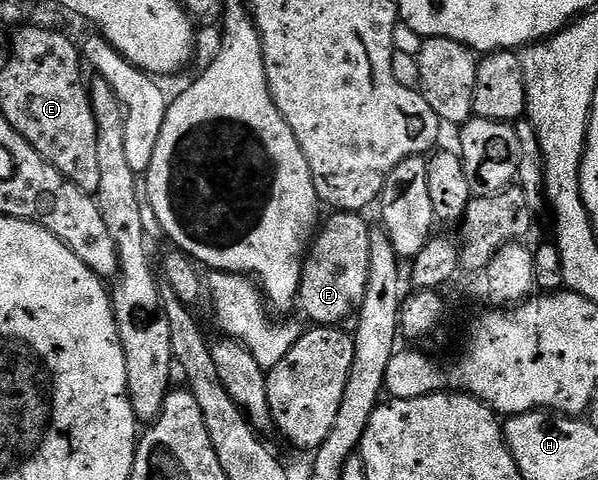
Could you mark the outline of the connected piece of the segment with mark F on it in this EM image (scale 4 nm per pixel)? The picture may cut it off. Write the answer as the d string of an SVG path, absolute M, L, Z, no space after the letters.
M335 214L335 217L318 229L317 235L310 241L309 251L303 261L303 277L299 283L298 307L303 307L305 315L315 326L335 326L347 315L354 313L363 302L365 283L365 228L359 214Z

